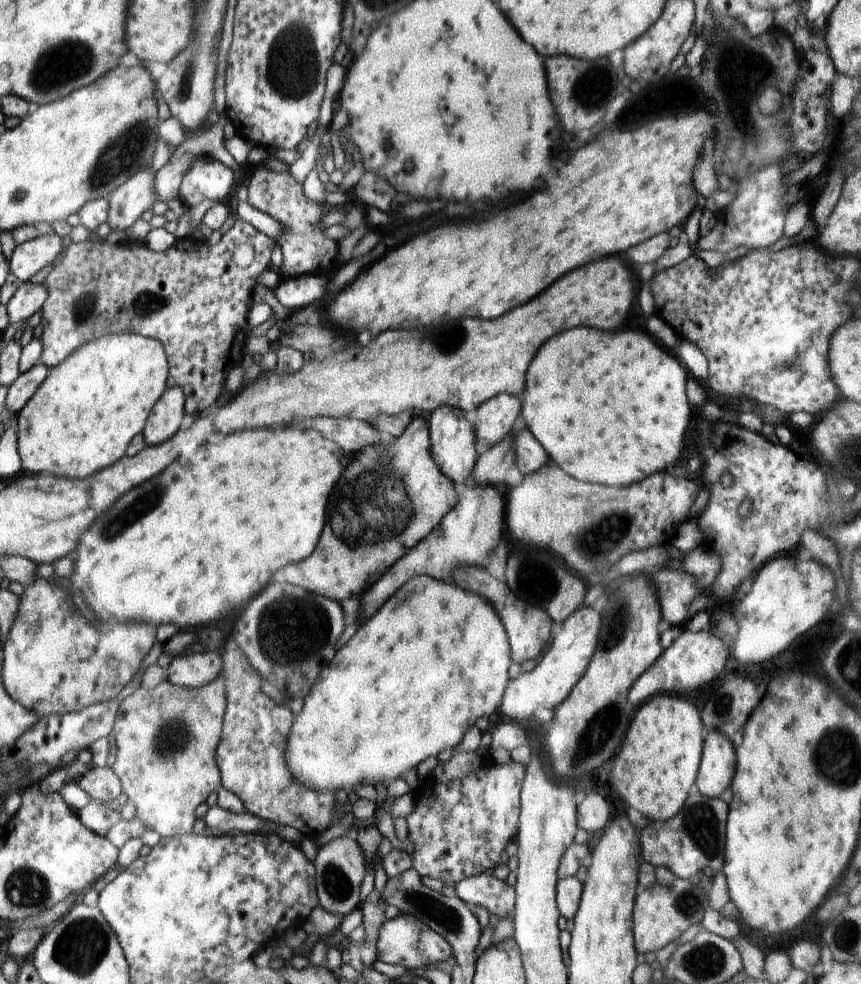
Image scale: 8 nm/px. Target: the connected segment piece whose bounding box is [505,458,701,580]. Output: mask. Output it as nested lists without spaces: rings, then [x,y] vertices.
[[[549,458],[544,466],[532,474],[523,476],[521,483],[512,486],[506,498],[506,536],[510,536],[512,532],[512,536],[524,544],[528,542],[540,548],[552,548],[566,560],[566,564],[575,575],[583,580],[592,573],[602,575],[608,572],[611,566],[629,552],[648,550],[656,544],[665,546],[674,542],[680,524],[690,517],[690,506],[694,504],[701,487],[694,477],[677,478],[668,472],[652,474],[642,482],[624,488],[598,486],[578,482],[564,470],[560,470],[552,460]]]

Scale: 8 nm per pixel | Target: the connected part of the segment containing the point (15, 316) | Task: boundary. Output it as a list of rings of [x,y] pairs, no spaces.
[[[32,282],[22,283],[18,286],[13,297],[9,300],[6,308],[10,324],[22,324],[43,308],[47,302],[48,290],[44,283],[32,284]]]

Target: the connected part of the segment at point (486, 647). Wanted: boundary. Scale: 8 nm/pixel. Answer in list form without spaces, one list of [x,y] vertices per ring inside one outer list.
[[[416,576],[410,578],[400,590],[398,590],[398,612],[390,612],[390,600],[386,606],[382,606],[366,624],[358,628],[358,632],[336,651],[334,658],[321,670],[314,686],[310,689],[308,696],[304,698],[304,705],[299,714],[294,718],[294,724],[290,728],[290,734],[286,740],[287,748],[284,748],[284,760],[290,770],[290,774],[300,780],[302,786],[322,792],[346,791],[347,794],[354,792],[359,784],[372,784],[375,786],[381,782],[388,786],[400,777],[409,777],[416,770],[418,764],[430,756],[438,756],[446,749],[456,749],[462,742],[466,730],[476,724],[478,718],[484,714],[488,717],[492,712],[498,712],[498,704],[502,700],[502,694],[506,692],[508,678],[508,666],[510,666],[510,648],[508,648],[508,636],[506,630],[494,612],[492,604],[476,596],[472,592],[464,592],[458,588],[452,588],[452,584],[446,584],[442,580],[434,580],[428,576]]]

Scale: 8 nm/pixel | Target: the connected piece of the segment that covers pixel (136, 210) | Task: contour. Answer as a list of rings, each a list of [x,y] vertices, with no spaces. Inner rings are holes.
[[[144,168],[107,196],[109,202],[107,222],[112,230],[126,231],[144,211],[152,208],[156,200],[154,175],[149,168]]]

